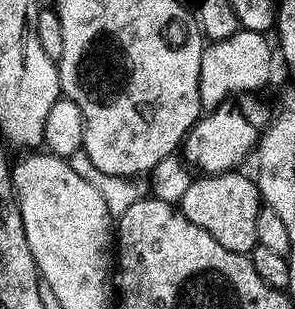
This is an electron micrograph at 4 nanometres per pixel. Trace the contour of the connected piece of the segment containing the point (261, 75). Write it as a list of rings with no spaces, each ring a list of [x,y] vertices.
[[[240,29],[231,37],[223,41],[208,43],[201,56],[201,98],[204,109],[217,109],[223,102],[226,102],[240,94],[258,93],[269,80],[273,70],[273,56],[275,57],[274,47],[268,42],[269,38],[261,33],[252,30]]]

